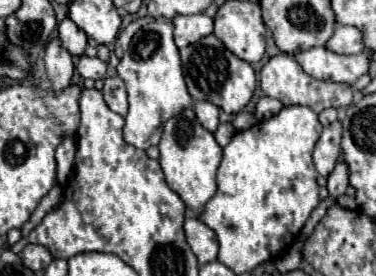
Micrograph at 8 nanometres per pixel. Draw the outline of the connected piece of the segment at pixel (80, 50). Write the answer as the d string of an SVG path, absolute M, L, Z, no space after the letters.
M65 18L63 22L59 22L59 40L61 46L71 54L71 56L83 56L85 48L87 48L87 36L83 30L79 30L69 18Z

